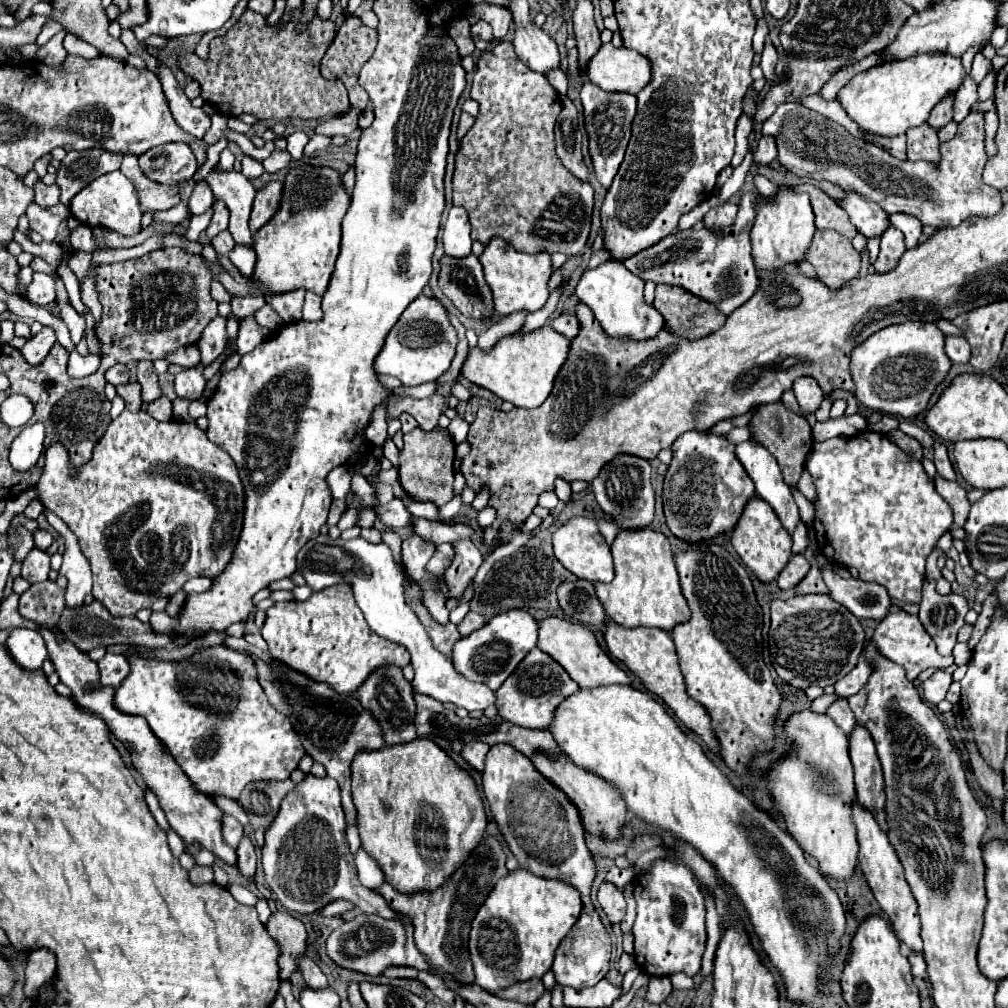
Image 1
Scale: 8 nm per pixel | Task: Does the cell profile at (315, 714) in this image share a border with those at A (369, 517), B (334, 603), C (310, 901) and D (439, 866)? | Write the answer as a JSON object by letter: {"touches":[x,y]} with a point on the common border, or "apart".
{"A":"apart","B":{"touches":[313,677]},"C":{"touches":[340,796]},"D":{"touches":[350,777]}}

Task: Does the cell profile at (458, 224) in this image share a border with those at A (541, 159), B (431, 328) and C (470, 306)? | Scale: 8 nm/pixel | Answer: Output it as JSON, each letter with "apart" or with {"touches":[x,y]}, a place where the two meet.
{"A":{"touches":[468,219]},"B":"apart","C":{"touches":[455,256]}}

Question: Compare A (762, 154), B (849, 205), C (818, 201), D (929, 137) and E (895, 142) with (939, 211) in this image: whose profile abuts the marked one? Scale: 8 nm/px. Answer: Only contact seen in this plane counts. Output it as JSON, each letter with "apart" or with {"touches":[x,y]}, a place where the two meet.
{"A":{"touches":[775,143]},"B":{"touches":[866,198]},"C":{"touches":[813,182]},"D":{"touches":[927,160]},"E":{"touches":[891,153]}}

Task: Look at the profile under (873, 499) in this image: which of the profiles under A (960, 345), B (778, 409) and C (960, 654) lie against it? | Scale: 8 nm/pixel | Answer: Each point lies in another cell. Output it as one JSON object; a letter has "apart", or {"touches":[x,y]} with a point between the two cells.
{"A":"apart","B":{"touches":[807,455]},"C":"apart"}

